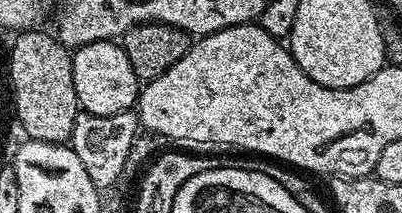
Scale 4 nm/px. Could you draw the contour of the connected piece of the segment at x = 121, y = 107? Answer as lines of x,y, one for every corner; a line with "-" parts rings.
118,40
98,41
78,46
71,58
71,66
73,87
77,91
82,112
93,115
117,115
136,108
141,82
133,71
133,63
129,63
129,55
125,55

